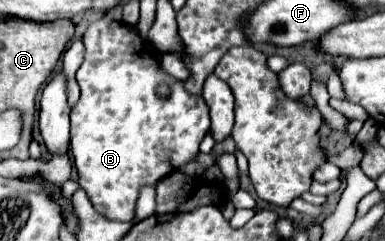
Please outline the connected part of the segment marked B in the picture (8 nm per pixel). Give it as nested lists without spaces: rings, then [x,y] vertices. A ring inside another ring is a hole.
[[[102,17],[92,23],[80,39],[86,47],[84,61],[76,73],[80,99],[70,113],[72,155],[78,181],[84,181],[84,191],[98,213],[112,221],[132,221],[142,187],[156,185],[164,175],[188,165],[198,157],[200,141],[210,129],[208,105],[204,103],[202,95],[188,93],[184,89],[184,81],[174,79],[160,67],[156,49],[150,41],[138,35],[136,27],[112,17]],[[162,81],[172,85],[172,95],[166,101],[160,101],[156,95],[158,83]]]

